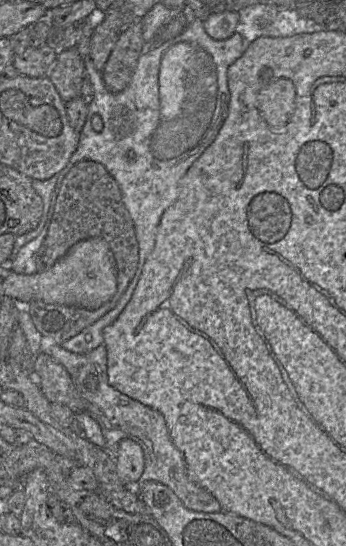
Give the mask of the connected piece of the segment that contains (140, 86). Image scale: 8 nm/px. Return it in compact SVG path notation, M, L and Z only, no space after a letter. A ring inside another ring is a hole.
M193 18L180 35L141 54L130 84L119 93L107 90L101 72L95 68L89 55L83 58L85 73L93 89L93 99L88 104L88 113L80 131L78 146L69 163L58 172L58 181L63 181L77 162L91 160L101 163L120 187L122 200L134 222L140 255L136 273L117 305L79 334L61 343L64 349L76 354L86 354L104 344L103 330L118 318L130 301L143 266L155 246L161 216L178 198L180 180L215 140L228 116L230 93L227 71L229 66L242 56L249 44L237 32L227 39L215 40L206 33L203 20ZM95 115L100 116L103 121L103 129L100 132L92 127Z

